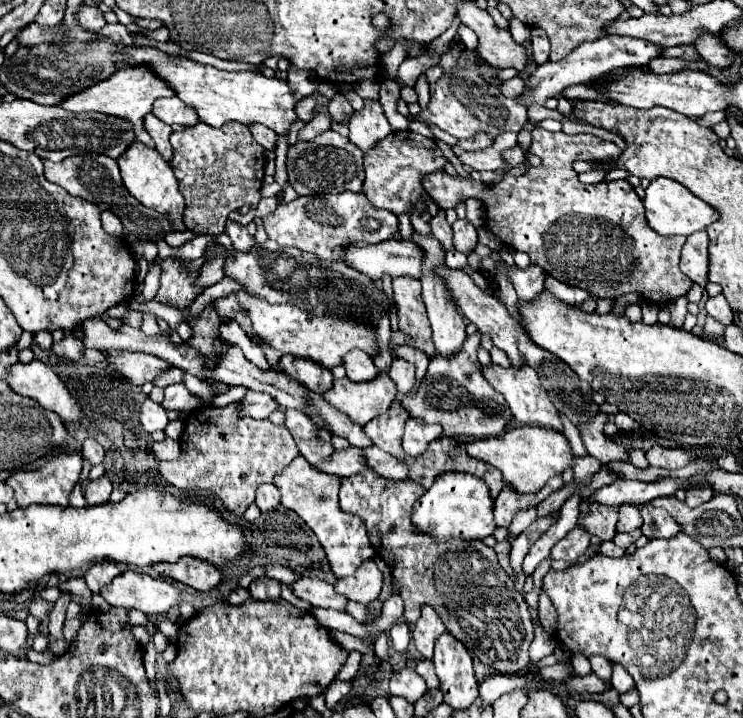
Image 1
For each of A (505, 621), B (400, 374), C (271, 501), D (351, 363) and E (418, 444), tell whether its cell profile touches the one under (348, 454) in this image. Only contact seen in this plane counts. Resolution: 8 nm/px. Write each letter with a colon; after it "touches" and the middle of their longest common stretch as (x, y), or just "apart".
A: touches (354, 474)
B: apart
C: apart
D: apart
E: apart

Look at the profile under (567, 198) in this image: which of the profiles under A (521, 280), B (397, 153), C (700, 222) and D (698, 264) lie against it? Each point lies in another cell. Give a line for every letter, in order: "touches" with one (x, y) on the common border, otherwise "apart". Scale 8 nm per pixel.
A: touches (540, 266)
B: touches (428, 174)
C: touches (653, 229)
D: touches (679, 261)

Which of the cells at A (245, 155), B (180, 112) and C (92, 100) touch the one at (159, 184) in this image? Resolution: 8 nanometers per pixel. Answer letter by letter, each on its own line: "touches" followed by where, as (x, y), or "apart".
A: touches (181, 194)
B: apart
C: touches (145, 144)

